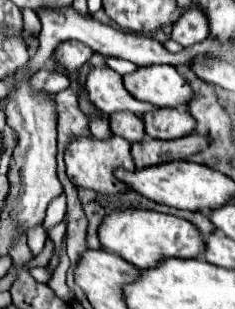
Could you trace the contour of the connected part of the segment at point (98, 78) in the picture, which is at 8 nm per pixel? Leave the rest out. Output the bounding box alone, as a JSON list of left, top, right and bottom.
[85,66,153,116]

